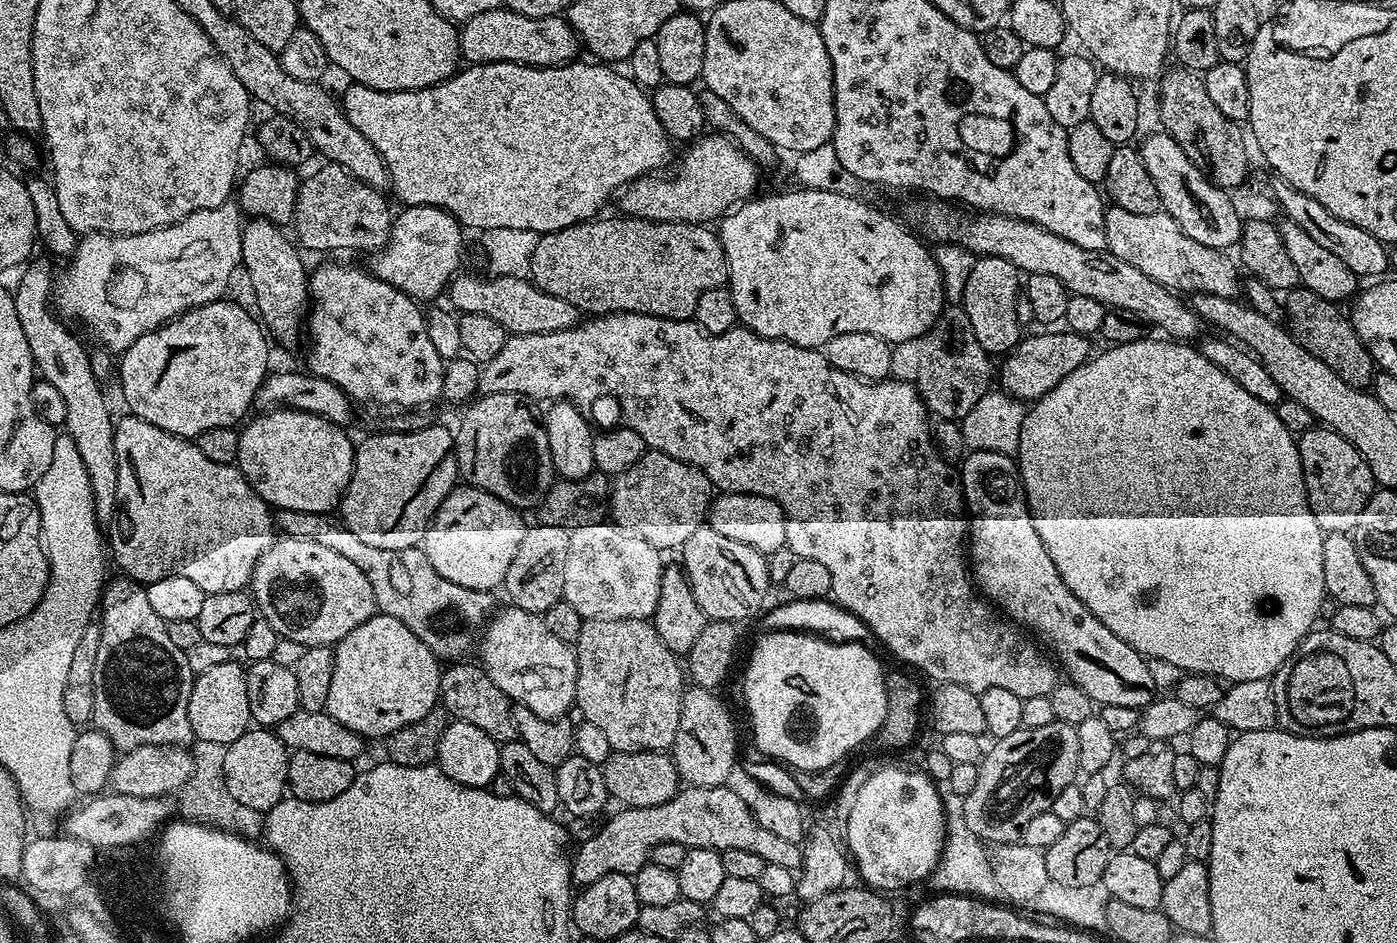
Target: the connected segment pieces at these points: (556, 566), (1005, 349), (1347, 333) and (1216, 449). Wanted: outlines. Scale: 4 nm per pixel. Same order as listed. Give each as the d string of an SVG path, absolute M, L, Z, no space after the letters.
M539 522L525 527L524 537L514 559L510 561L510 570L506 570L506 578L502 585L508 591L511 607L521 608L527 612L544 613L564 598L566 582L566 554L570 554L569 529L562 526L546 526Z
M982 256L974 262L974 270L970 270L970 278L966 282L962 307L966 310L966 318L970 318L970 327L974 330L974 338L978 338L978 346L989 354L1007 354L1020 343L1022 327L1020 325L1020 296L1022 293L1022 273L1006 258Z
M1297 286L1287 293L1286 327L1314 358L1326 362L1342 382L1355 388L1367 389L1374 375L1374 361L1366 350L1362 338L1354 330L1351 319L1339 312L1337 305L1319 297L1313 290Z
M1147 338L1105 347L1105 352L1100 352L1097 356L1095 353L1082 366L1078 366L1078 370L1066 374L1066 378L1062 378L1062 382L1058 382L1054 390L1047 392L1041 400L1035 401L1025 411L1020 435L1018 467L1020 469L1019 481L1024 486L1024 499L1028 502L1028 512L1032 516L1034 530L1038 530L1038 538L1042 538L1042 546L1046 546L1046 554L1050 554L1054 566L1058 566L1058 574L1062 574L1062 582L1070 586L1070 590L1083 602L1086 610L1090 610L1090 614L1099 618L1102 626L1110 626L1110 630L1114 630L1114 634L1118 634L1118 638L1122 638L1122 642L1129 644L1135 652L1147 659L1162 658L1163 661L1178 666L1184 674L1204 673L1233 684L1250 682L1252 679L1269 679L1277 675L1291 661L1296 647L1304 641L1304 637L1309 632L1317 627L1316 619L1320 616L1320 607L1326 604L1324 579L1322 578L1322 542L1326 534L1318 526L1318 518L1314 518L1308 505L1302 462L1296 445L1297 437L1290 430L1286 430L1286 426L1282 426L1282 418L1278 418L1273 405L1262 402L1254 398L1254 394L1242 390L1242 386L1238 386L1238 382L1234 382L1230 374L1218 370L1218 366L1214 366L1210 358L1203 356L1199 347L1188 342L1177 342L1171 338L1160 339L1164 340Z

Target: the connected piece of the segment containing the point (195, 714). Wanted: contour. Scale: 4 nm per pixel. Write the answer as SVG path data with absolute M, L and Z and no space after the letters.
M229 660L213 669L199 673L193 679L189 709L191 732L196 740L230 745L249 728L249 699L246 691L245 667Z

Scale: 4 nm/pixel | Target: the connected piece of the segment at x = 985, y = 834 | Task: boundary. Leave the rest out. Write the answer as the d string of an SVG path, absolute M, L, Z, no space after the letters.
M1055 720L1050 726L1021 727L1014 730L1014 734L999 737L993 744L996 745L983 753L978 764L974 790L963 797L962 824L977 840L989 845L1019 844L1020 831L1026 822L1049 811L1053 798L1077 779L1080 772L1078 734L1073 725Z

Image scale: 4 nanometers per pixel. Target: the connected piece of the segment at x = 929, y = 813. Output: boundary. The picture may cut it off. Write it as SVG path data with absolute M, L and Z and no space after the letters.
M880 768L877 772L874 770L869 773L850 810L846 844L855 867L857 864L865 879L863 881L870 888L880 892L898 890L922 879L925 881L936 868L948 834L948 825L944 822L944 806L937 788L935 781L920 770L912 772L902 768Z

